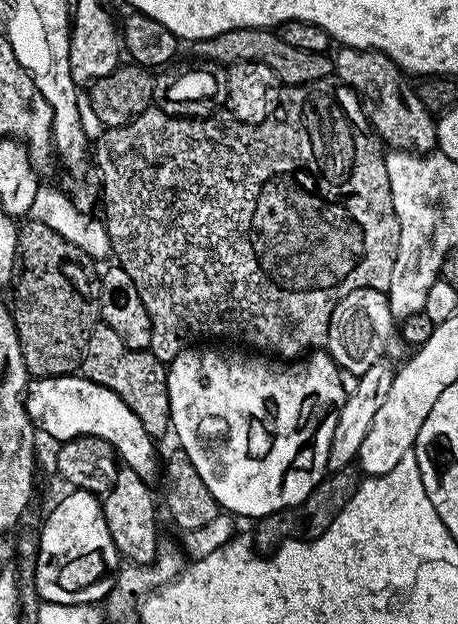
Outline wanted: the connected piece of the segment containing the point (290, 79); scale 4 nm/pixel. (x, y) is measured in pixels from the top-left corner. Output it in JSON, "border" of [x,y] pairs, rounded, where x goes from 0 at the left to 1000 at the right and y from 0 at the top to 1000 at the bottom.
{"border":[[[522,45],[493,48],[493,54],[476,54],[467,61],[426,66],[424,77],[439,98],[459,103],[502,104],[517,103],[522,96],[537,99],[572,99],[572,106],[590,106],[598,112],[605,130],[614,136],[675,135],[697,128],[714,128],[727,120],[729,96],[716,83],[679,83],[677,80],[648,80],[616,67],[616,61],[600,50],[581,45]]]}

